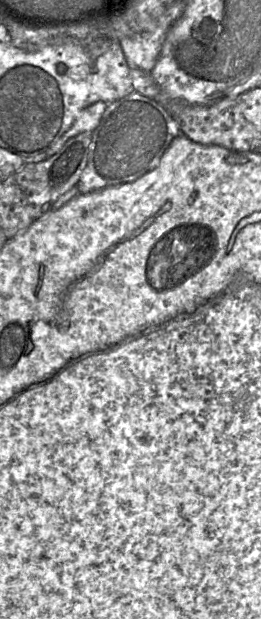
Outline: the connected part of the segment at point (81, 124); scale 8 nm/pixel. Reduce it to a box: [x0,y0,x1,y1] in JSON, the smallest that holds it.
[24,101,107,163]

